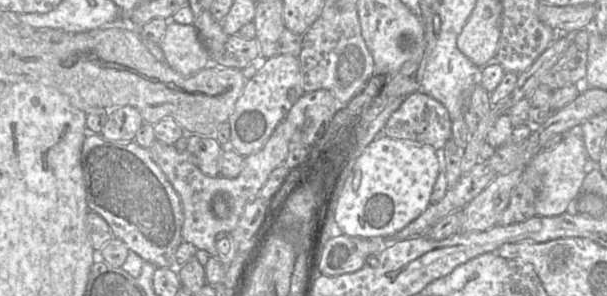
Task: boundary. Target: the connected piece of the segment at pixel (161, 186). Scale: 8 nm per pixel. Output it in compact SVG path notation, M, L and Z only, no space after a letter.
M87 133L82 145L82 167L89 211L99 214L110 226L114 238L121 240L130 251L155 267L169 268L183 242L184 213L181 199L172 184L153 160L148 148L131 141L110 141L101 134Z

